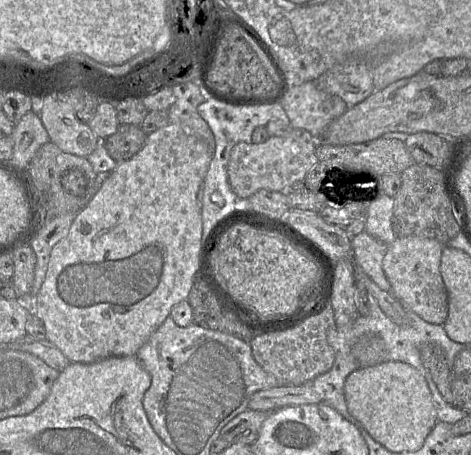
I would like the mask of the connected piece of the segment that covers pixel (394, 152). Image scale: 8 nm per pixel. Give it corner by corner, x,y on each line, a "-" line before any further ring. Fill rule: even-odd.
377,138
368,142
350,144
350,145
328,145
319,144
316,149
318,162
329,170
329,178
331,175
352,179
348,186
358,186
363,181
355,175
355,173
364,171
376,178
389,173
401,174
406,168
414,163
405,143
398,139

